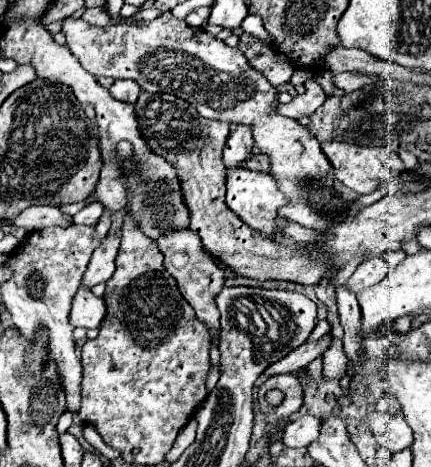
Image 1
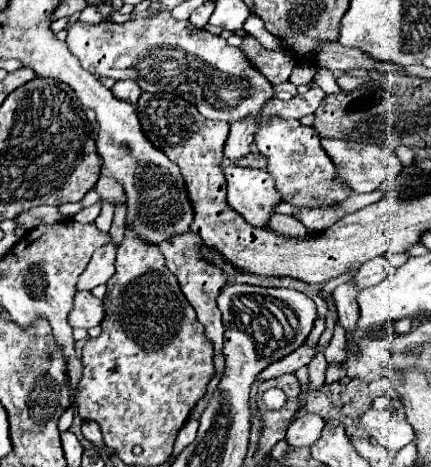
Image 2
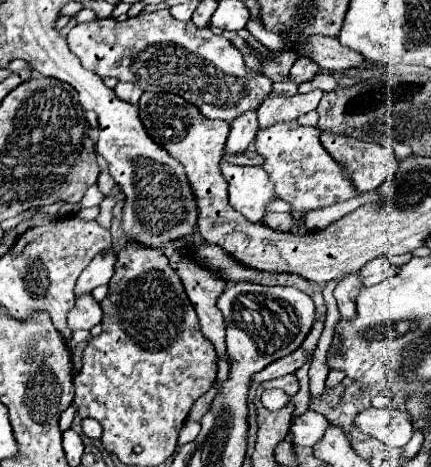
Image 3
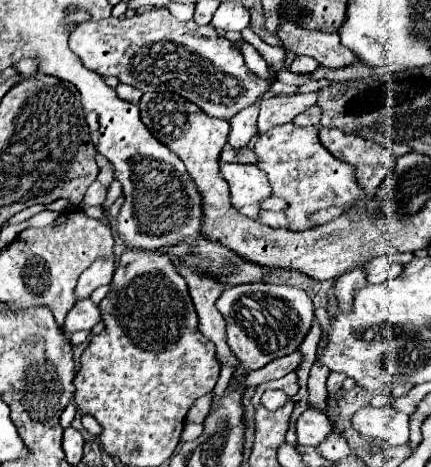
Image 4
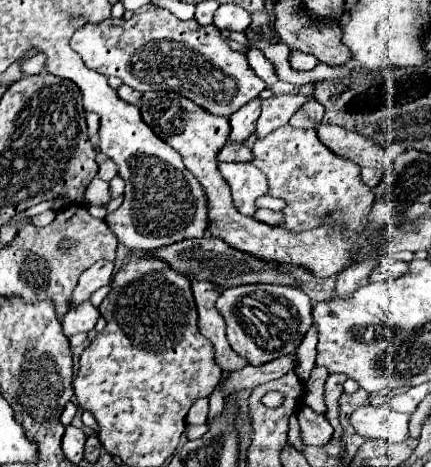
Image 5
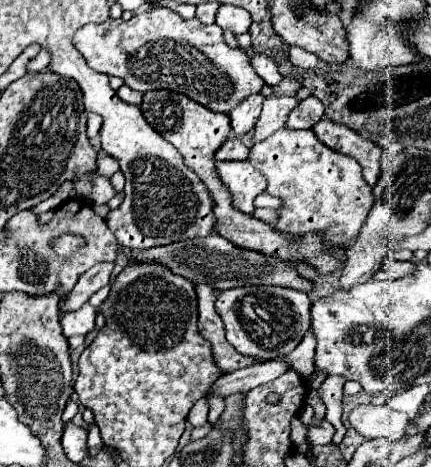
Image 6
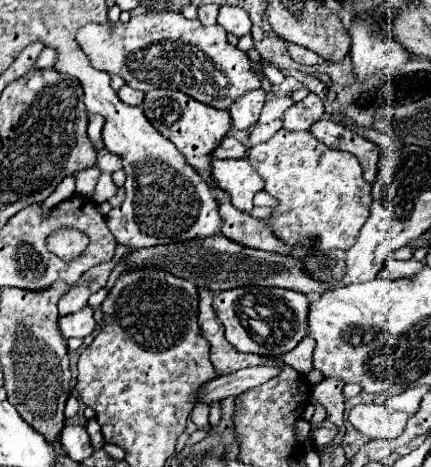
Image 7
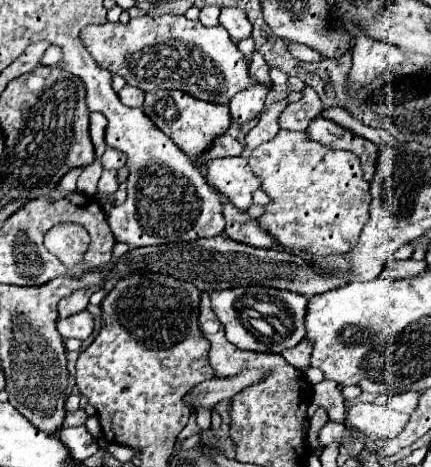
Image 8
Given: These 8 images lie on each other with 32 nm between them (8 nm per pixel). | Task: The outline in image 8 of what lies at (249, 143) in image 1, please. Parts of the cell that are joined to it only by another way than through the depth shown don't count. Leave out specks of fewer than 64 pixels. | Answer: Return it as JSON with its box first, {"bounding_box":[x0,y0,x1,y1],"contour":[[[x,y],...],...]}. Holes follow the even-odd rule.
{"bounding_box":[228,82,270,124],"contour":[[[256,82],[256,84],[252,84],[252,88],[246,88],[244,92],[238,92],[228,104],[232,118],[240,124],[254,118],[262,110],[268,92],[270,92],[270,86],[262,84],[262,82]]]}

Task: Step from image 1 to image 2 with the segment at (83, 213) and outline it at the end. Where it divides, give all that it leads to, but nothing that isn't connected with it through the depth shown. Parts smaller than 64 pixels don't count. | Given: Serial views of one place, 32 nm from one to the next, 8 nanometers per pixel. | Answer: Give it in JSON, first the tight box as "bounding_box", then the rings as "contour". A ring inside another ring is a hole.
{"bounding_box":[73,203,101,223],"contour":[[[100,203],[94,204],[90,207],[85,207],[81,211],[79,211],[73,219],[82,222],[82,223],[90,223],[95,222],[96,218],[99,216],[101,212]]]}

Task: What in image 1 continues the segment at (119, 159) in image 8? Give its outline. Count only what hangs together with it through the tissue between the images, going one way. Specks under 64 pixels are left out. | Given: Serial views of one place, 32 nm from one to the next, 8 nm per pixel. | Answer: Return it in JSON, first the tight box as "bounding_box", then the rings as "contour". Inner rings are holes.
{"bounding_box":[96,178,128,212],"contour":[[[100,178],[96,186],[96,196],[98,196],[98,202],[102,206],[108,206],[112,212],[128,204],[126,188],[118,178]]]}

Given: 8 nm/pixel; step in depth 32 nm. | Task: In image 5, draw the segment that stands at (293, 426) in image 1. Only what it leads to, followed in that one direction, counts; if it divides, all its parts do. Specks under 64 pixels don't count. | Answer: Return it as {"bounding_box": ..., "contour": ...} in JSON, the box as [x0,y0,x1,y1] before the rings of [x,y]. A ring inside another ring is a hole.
{"bounding_box":[300,406,334,444],"contour":[[[310,406],[300,410],[300,428],[304,444],[328,444],[334,428],[324,416],[318,416]]]}

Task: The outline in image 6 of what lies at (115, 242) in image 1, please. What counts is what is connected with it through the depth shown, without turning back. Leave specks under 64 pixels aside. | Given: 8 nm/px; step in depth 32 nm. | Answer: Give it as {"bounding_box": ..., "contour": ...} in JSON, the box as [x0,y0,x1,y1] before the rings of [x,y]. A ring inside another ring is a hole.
{"bounding_box":[58,262,114,314],"contour":[[[100,262],[100,264],[92,266],[90,270],[86,270],[80,276],[80,280],[76,282],[76,286],[72,288],[72,292],[68,296],[64,296],[64,300],[58,304],[60,314],[80,310],[80,306],[84,306],[94,292],[98,292],[102,286],[108,284],[112,268],[114,268],[114,262]]]}

